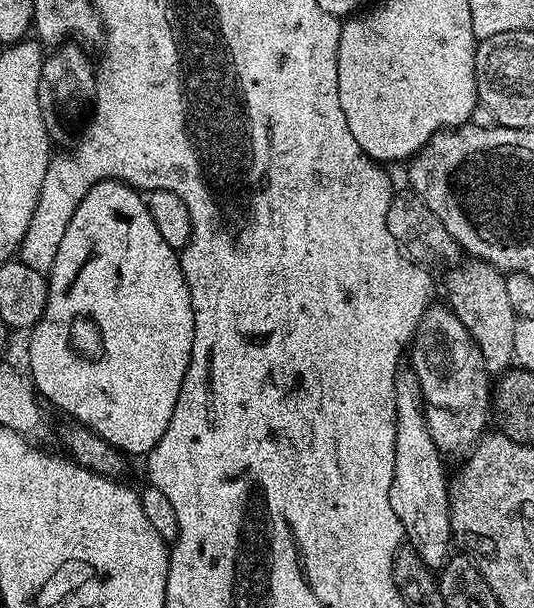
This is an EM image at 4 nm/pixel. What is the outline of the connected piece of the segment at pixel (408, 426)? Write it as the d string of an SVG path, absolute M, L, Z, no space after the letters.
M410 367L396 372L394 381L396 400L396 434L394 435L394 479L390 483L390 507L402 523L407 544L418 551L429 571L444 568L454 549L448 506L449 474L444 474L445 458L440 448L430 439L430 427L424 414L422 387L418 375Z

